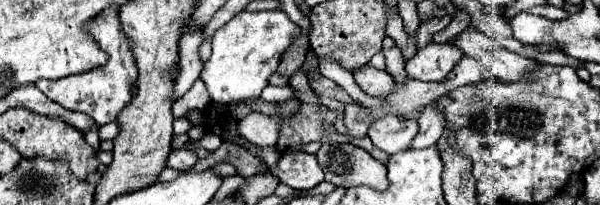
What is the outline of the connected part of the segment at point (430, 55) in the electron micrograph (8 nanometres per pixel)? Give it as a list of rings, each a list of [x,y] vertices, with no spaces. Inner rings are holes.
[[[429,43],[427,47],[417,51],[417,55],[405,65],[405,71],[411,79],[441,81],[461,61],[461,57],[463,51],[455,45]]]

